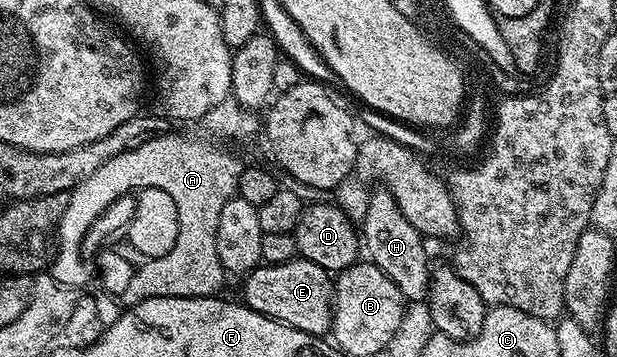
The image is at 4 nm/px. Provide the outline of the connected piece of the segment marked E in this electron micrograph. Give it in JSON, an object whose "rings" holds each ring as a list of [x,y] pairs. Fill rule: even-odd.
{"rings":[[[296,258],[284,261],[284,265],[267,263],[259,265],[245,276],[241,302],[256,313],[267,315],[269,319],[280,321],[289,327],[300,329],[309,335],[331,334],[330,326],[334,320],[334,284],[331,272],[320,269],[312,261]]]}

